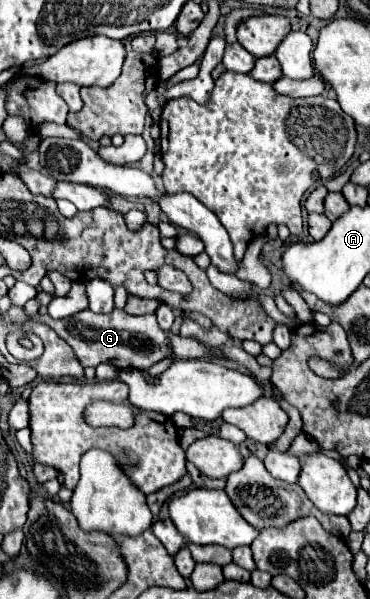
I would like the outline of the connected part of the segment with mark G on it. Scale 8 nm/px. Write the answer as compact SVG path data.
M83 310L63 320L53 320L49 314L45 316L37 314L37 320L51 326L59 338L63 338L69 346L73 346L83 368L109 362L117 366L119 370L125 370L125 368L147 370L171 354L167 334L159 328L153 314L129 316L123 310L113 310L111 314L95 314L91 310Z

